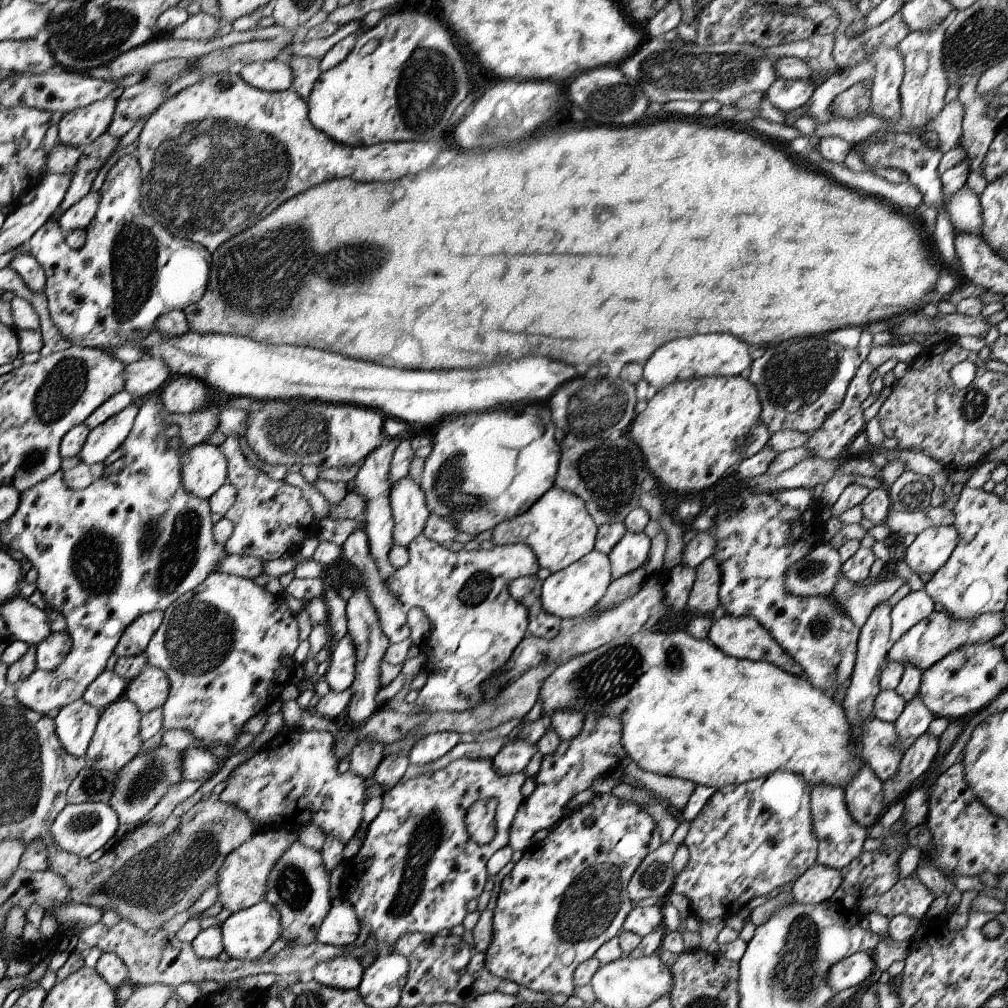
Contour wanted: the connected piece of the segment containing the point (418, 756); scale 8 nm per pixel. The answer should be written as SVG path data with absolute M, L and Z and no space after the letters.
M442 731L426 734L408 752L409 762L422 766L438 760L460 742L461 733Z

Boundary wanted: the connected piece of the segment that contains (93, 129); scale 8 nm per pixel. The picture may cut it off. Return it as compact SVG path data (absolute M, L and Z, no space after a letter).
M112 95L95 103L67 112L58 125L58 142L74 148L84 148L107 132L114 118L118 100Z

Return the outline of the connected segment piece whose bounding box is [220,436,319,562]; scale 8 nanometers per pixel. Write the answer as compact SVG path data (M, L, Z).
M230 436L220 444L228 460L227 482L238 490L234 506L224 514L233 524L233 531L225 544L226 553L236 556L258 556L261 560L276 560L284 554L297 551L304 540L316 535L318 521L312 507L302 496L300 487L292 486L284 480L276 481L263 473L255 465L249 465L242 453L236 436Z

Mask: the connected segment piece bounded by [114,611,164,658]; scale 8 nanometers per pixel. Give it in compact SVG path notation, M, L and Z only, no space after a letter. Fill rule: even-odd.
M164 611L149 612L136 619L130 627L124 631L118 646L115 648L115 655L118 658L128 658L144 653L150 646L151 639L155 632L163 624Z

